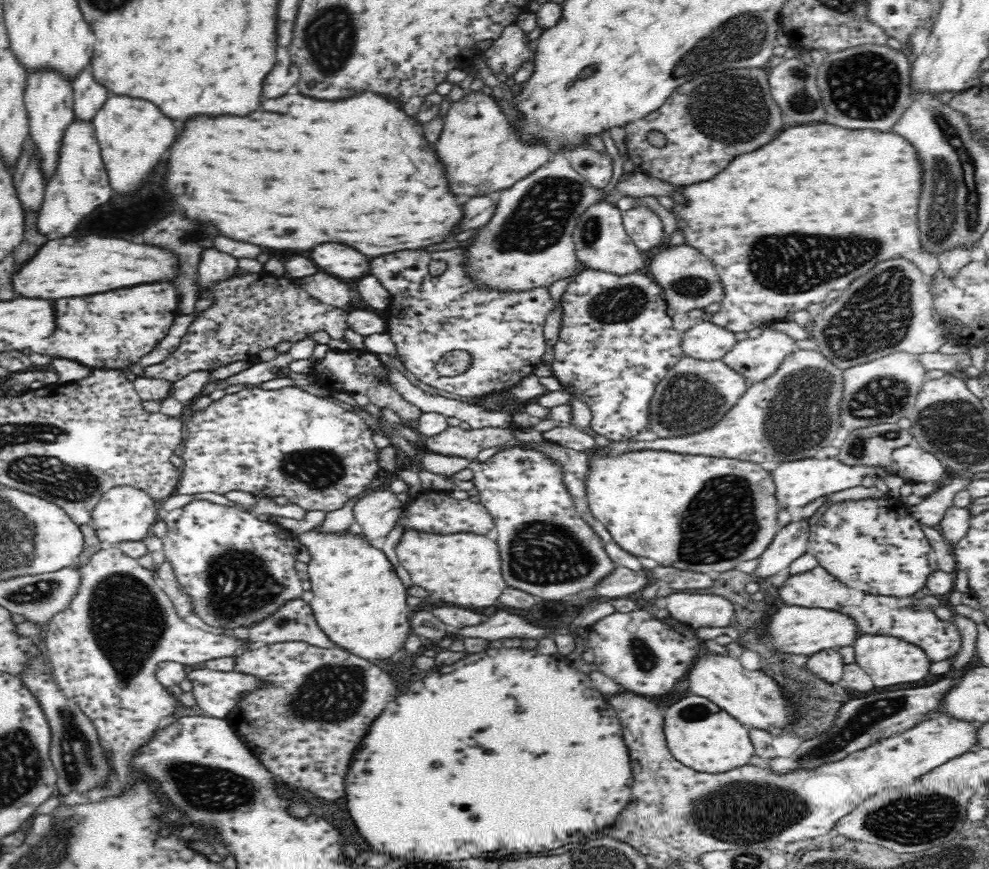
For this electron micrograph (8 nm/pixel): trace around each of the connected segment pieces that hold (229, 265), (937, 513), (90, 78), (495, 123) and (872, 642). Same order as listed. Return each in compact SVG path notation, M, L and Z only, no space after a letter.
M210 248L210 252L206 252L206 256L202 256L202 264L198 270L200 272L199 288L206 290L216 280L230 278L236 273L236 268L238 268L238 260L234 256L228 256L224 252Z
M956 477L951 483L937 488L933 493L926 496L920 504L908 507L910 516L914 516L921 525L937 528L946 508L952 506L954 494L966 488L968 479Z
M91 67L84 68L72 82L75 116L81 120L93 120L96 112L109 98L110 92L95 80Z
M466 91L464 97L450 105L446 116L442 122L442 132L436 143L437 158L440 158L442 166L446 166L446 172L450 174L448 180L454 180L458 184L458 192L462 196L495 196L498 192L512 188L512 185L531 172L540 168L544 163L551 159L552 153L546 146L536 144L522 144L518 136L514 134L508 118L500 112L496 106L494 98L490 95L481 93L481 91Z
M862 634L854 641L855 662L868 672L873 684L878 688L886 688L890 684L910 684L922 680L928 670L930 662L926 662L926 654L922 656L922 648L914 648L914 644L906 644L904 640L895 636Z

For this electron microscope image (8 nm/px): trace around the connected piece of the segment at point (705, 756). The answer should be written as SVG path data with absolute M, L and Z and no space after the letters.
M686 696L666 708L665 740L670 752L685 767L718 774L749 763L755 754L749 730L718 705L700 696Z

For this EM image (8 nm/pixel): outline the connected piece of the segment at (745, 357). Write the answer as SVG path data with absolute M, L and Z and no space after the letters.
M766 330L757 338L738 341L722 359L753 385L773 375L788 354L796 347L794 339L772 330Z

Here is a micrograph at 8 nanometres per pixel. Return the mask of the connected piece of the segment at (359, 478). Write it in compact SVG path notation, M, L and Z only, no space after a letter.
M286 386L278 390L264 390L258 387L252 389L241 389L233 394L225 394L218 401L212 401L210 406L202 412L196 412L188 418L186 423L186 440L184 440L184 454L181 455L183 467L180 468L180 480L176 494L196 494L196 492L216 492L216 494L226 494L231 490L250 492L256 498L273 496L286 496L290 503L294 503L304 510L322 510L325 513L332 512L341 508L351 498L366 494L371 488L371 482L379 476L381 469L378 465L378 449L372 442L372 435L375 434L369 425L367 425L356 413L352 413L342 406L331 401L331 398L318 397L299 387Z

